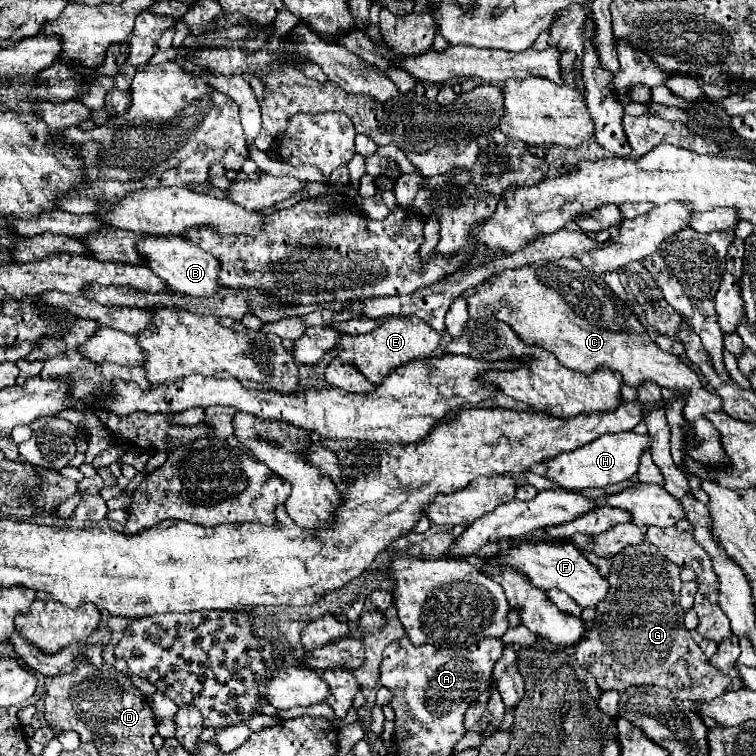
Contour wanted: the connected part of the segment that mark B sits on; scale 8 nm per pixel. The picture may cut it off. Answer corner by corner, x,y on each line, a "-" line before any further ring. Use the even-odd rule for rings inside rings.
145,235
143,241
137,243
137,251
147,259
147,267
157,273
171,289
185,293
189,297
221,297
223,285
217,283
221,265
217,259
187,241
179,235

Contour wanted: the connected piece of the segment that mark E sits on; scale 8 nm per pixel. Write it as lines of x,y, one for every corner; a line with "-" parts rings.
389,317
383,321
383,325
367,335
345,335
341,337
337,351
345,363
351,363
353,367
359,369
359,373
363,373
367,377
367,381
371,381
375,387
381,385
383,377
393,369
399,367
411,359
423,359
423,357
431,357
435,353
435,349
439,347
439,335
425,325
423,321
419,321
417,317

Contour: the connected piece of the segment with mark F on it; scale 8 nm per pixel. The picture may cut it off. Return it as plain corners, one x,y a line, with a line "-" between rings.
523,543
519,547
513,547
509,553
497,553
493,557
489,557
489,561
515,567
517,571
525,573
531,579
531,583
543,591
549,591
549,589
567,591
577,601
577,605
581,605
583,609
587,609
587,607
595,609
597,603
603,601
609,593
609,581
605,577
601,577
597,573
597,569
593,569
593,565
587,561
587,557
569,543
553,543
553,545

